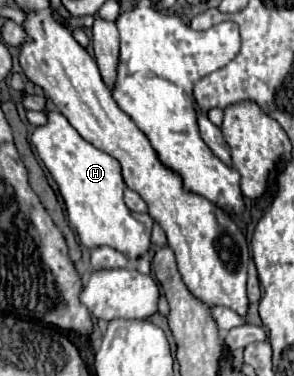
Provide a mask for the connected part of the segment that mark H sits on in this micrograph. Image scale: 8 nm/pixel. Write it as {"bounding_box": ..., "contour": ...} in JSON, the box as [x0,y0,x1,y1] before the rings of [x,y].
{"bounding_box":[31,112,151,260],"contour":[[[49,112],[47,118],[49,122],[45,126],[39,126],[33,132],[31,140],[37,148],[39,158],[59,186],[59,192],[67,206],[69,222],[71,226],[75,226],[81,244],[89,250],[109,246],[125,254],[129,260],[141,258],[151,246],[151,228],[147,224],[129,224],[129,210],[123,202],[125,182],[121,178],[119,162],[107,152],[83,140],[63,114]]]}

